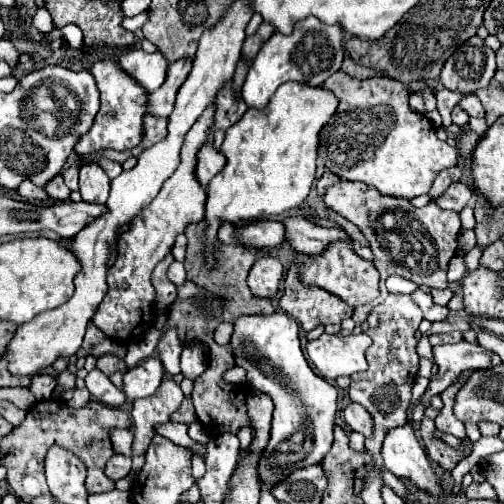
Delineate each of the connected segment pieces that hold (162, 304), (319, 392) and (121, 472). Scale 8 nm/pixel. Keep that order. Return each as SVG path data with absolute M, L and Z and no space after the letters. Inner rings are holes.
M166 256L166 260L162 260L156 268L154 268L154 274L152 274L152 286L154 286L154 290L156 290L156 314L158 316L162 316L166 310L168 310L168 306L176 300L176 286L168 280L168 276L166 276L166 270L168 270L168 266L174 262L174 256Z
M274 312L272 316L244 316L234 322L236 332L236 364L246 368L248 384L266 392L274 402L274 416L272 416L272 432L270 442L264 448L260 462L258 462L258 476L264 488L274 488L282 480L290 476L290 472L322 462L322 456L330 450L332 444L332 428L336 416L336 388L328 384L324 378L312 372L308 366L300 340L298 340L298 324L284 312ZM304 430L312 436L312 452L300 460L290 462L286 454L278 452L278 446L288 440L294 432Z
M114 454L108 462L106 462L106 468L104 468L104 472L106 472L106 476L110 478L110 480L120 480L120 478L124 478L128 472L130 472L130 466L132 466L132 458L130 456L124 456L124 454Z

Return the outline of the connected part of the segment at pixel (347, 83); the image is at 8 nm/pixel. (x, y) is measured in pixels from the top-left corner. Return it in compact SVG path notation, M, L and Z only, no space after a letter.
M334 72L334 76L330 76L322 88L334 92L340 104L336 114L320 132L318 158L324 162L326 170L334 172L338 178L360 180L376 186L386 196L412 200L430 192L432 182L440 170L458 164L458 150L448 142L442 142L436 136L434 124L424 114L418 114L408 106L408 88L404 84L398 84L390 78L352 80L344 72Z

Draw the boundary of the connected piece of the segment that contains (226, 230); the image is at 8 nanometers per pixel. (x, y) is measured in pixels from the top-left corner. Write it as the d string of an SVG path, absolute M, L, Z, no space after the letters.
M224 223L220 227L220 230L218 230L218 240L220 240L220 243L222 244L240 244L236 236L234 235L236 234L236 232L236 227L233 227L233 225L231 224Z

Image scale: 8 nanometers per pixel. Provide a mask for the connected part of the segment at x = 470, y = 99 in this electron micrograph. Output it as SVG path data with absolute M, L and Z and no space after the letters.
M474 94L464 96L464 98L460 100L460 108L462 108L468 116L476 116L476 118L482 118L482 116L484 116L482 104L480 104L480 100L478 100Z

